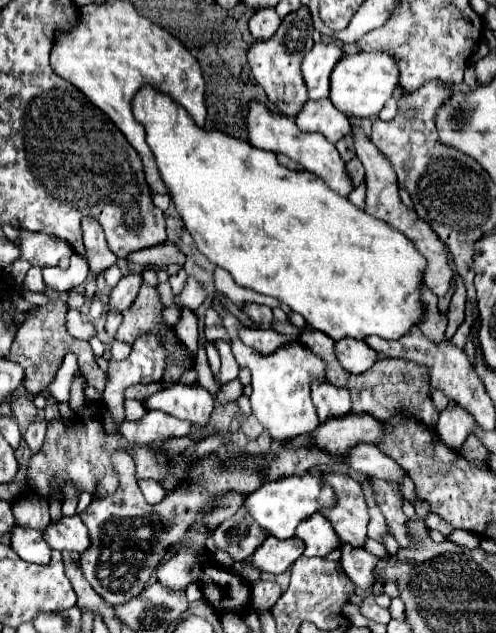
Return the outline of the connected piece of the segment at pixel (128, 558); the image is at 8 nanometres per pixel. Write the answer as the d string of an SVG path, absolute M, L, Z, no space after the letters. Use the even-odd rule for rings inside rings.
M273 440L267 454L241 454L227 458L225 462L219 462L211 454L197 458L197 462L185 468L183 480L169 490L159 504L149 504L143 498L135 480L135 464L131 456L117 450L113 454L113 466L119 476L117 492L105 498L93 498L81 512L81 520L89 528L91 538L91 546L81 552L81 570L93 590L113 606L121 606L123 602L139 596L149 584L151 574L167 558L169 546L185 540L185 534L193 528L195 520L205 514L207 506L215 498L231 492L251 494L251 490L259 490L267 478L273 454L285 446L285 440Z

